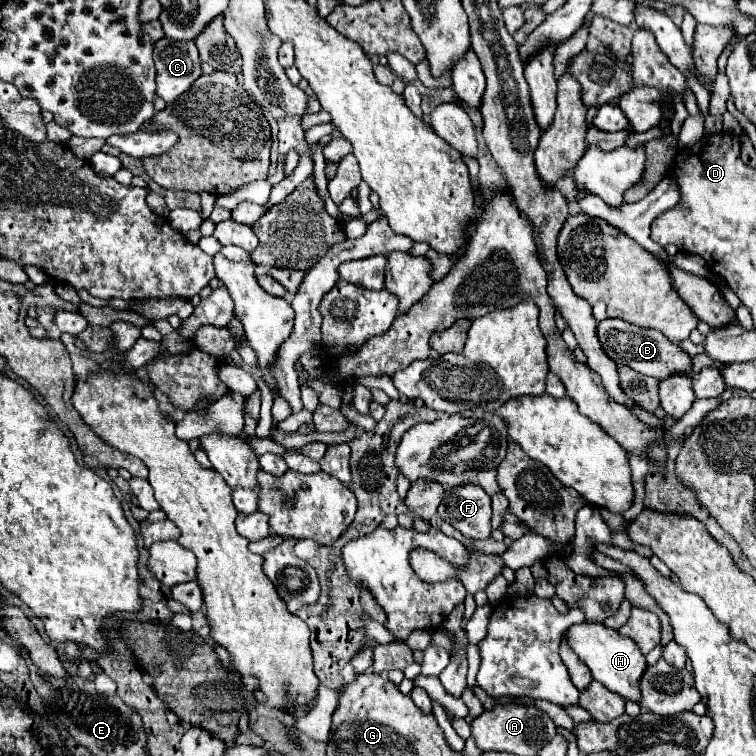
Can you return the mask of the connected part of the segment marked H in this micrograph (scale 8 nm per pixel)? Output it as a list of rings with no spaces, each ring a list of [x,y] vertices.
[[[585,622],[585,624],[571,626],[567,630],[567,642],[577,652],[577,656],[587,664],[593,680],[601,682],[605,688],[609,688],[611,692],[617,692],[625,700],[631,700],[637,704],[641,702],[639,680],[647,670],[647,660],[635,642],[619,636],[617,630],[611,630],[597,622]]]

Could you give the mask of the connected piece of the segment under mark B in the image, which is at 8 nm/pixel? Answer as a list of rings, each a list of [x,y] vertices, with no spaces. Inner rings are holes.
[[[607,318],[597,324],[597,336],[609,358],[613,358],[617,364],[625,364],[645,376],[665,380],[673,374],[691,374],[691,368],[693,368],[691,358],[679,348],[679,344],[667,340],[659,330],[647,330],[647,328],[639,328],[635,324],[627,324],[623,320]]]

